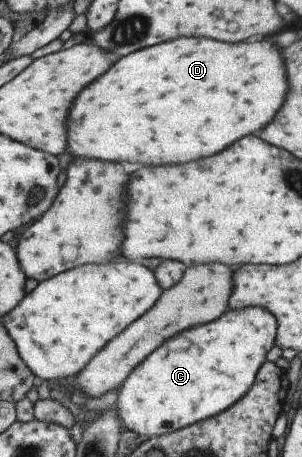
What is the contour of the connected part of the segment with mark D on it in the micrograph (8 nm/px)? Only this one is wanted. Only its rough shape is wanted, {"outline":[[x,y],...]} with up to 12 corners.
{"outline":[[181,37],[75,101],[75,157],[185,165],[273,121],[275,43]]}

